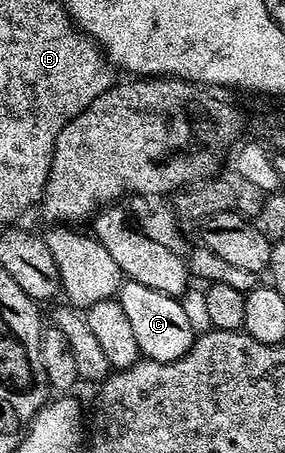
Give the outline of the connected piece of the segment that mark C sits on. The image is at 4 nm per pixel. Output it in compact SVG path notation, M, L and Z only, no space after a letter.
M125 280L121 284L118 300L122 311L130 318L134 335L138 338L141 354L150 361L177 361L186 351L190 351L194 340L192 321L184 310L184 301L162 295L154 287L142 287L142 283Z

